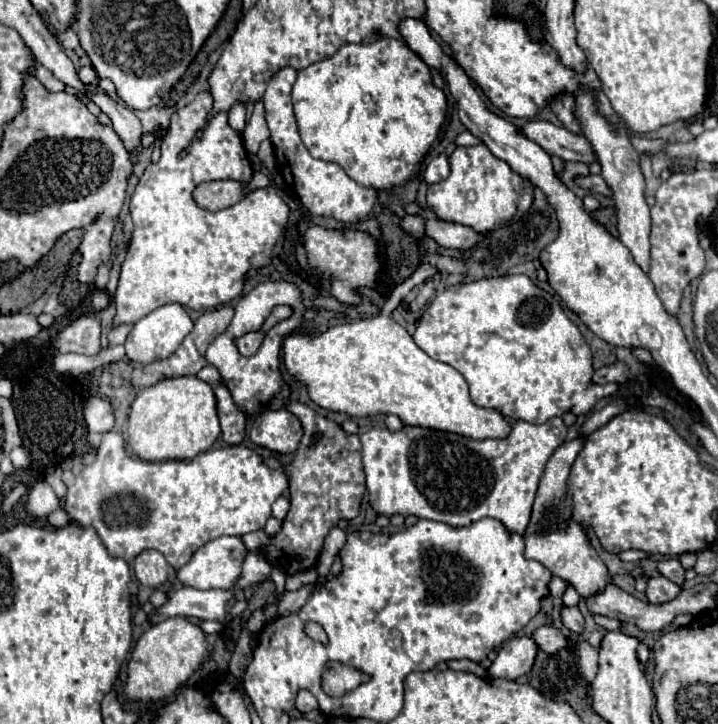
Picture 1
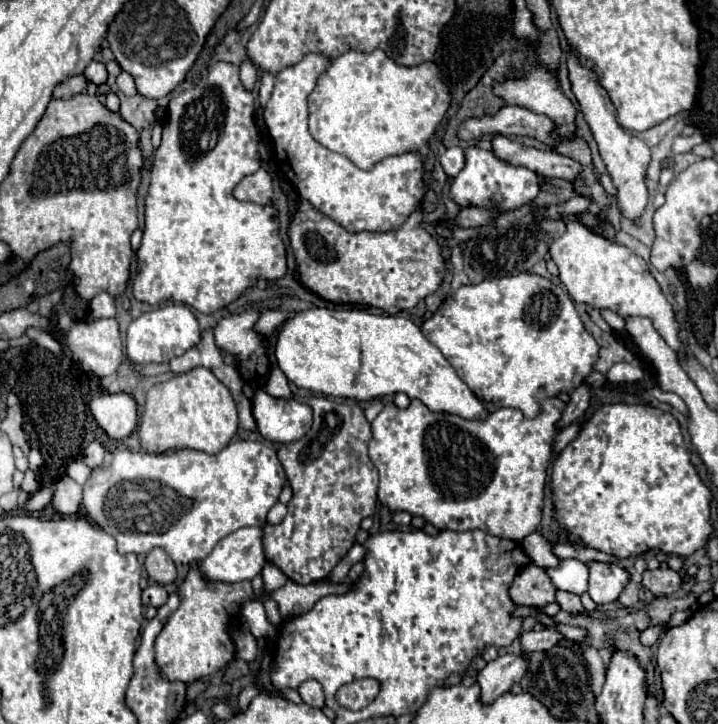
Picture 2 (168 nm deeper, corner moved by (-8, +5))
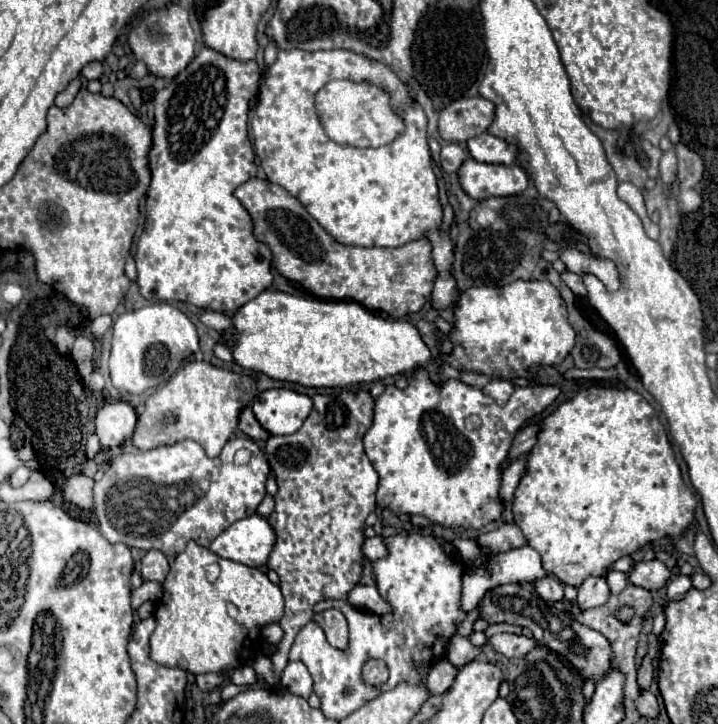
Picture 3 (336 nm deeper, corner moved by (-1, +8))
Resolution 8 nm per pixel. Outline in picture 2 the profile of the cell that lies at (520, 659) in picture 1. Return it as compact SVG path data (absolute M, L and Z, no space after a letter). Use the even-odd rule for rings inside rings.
M500 655L486 663L486 667L476 675L476 683L480 685L480 703L494 703L494 699L508 693L510 687L524 677L524 671L526 661L518 655Z

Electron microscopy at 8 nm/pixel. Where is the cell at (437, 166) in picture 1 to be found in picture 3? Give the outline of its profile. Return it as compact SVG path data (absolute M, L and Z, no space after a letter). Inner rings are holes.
M445 144L441 148L441 166L445 172L457 172L467 156L469 152L459 144Z

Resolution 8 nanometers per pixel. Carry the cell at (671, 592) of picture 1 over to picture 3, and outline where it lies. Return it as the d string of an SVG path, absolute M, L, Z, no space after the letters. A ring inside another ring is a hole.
M659 560L639 562L633 568L631 576L629 576L629 580L635 586L641 586L645 590L659 590L659 588L663 588L669 582L669 578L671 578L669 568L663 562L659 562Z

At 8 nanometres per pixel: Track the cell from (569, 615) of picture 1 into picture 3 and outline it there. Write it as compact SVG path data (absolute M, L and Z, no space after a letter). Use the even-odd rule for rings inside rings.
M541 578L535 582L535 590L537 594L545 600L545 602L561 602L563 596L563 584L553 580L553 578Z

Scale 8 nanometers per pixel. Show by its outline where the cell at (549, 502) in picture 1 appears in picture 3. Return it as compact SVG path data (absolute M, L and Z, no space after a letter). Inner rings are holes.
M589 576L589 578L585 578L585 582L579 586L577 604L579 604L579 608L587 610L587 608L595 608L595 606L605 604L607 598L609 598L607 580L605 580L603 576Z

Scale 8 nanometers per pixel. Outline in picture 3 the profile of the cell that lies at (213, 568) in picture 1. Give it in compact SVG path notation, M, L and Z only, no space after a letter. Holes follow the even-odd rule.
M253 514L237 520L225 532L221 532L209 546L221 558L241 562L245 566L261 568L267 564L267 556L273 550L273 528L271 524Z

